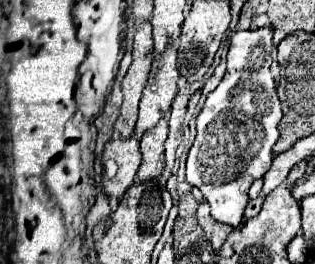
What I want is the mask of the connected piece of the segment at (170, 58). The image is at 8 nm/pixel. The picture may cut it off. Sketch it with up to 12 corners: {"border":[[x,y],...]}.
{"border":[[177,51],[153,61],[139,103],[137,139],[171,111]]}

